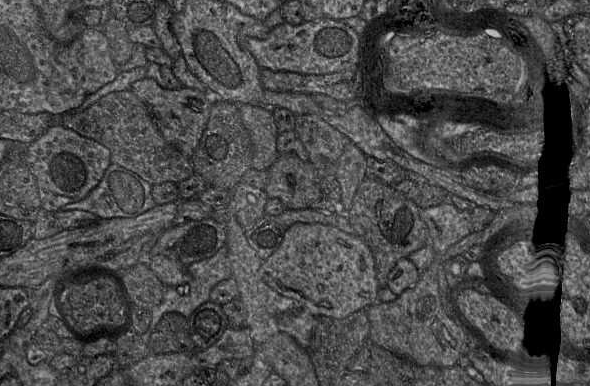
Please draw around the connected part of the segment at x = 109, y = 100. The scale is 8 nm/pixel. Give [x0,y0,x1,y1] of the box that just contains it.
[60,90,194,185]

